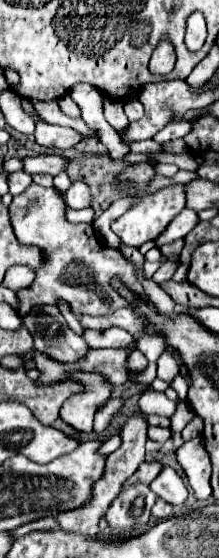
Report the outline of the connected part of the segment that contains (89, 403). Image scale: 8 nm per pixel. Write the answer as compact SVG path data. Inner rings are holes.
M77 371L71 377L85 383L85 389L73 397L69 397L59 411L59 417L77 431L91 433L93 431L93 415L103 401L111 397L111 385L103 381L101 375Z

